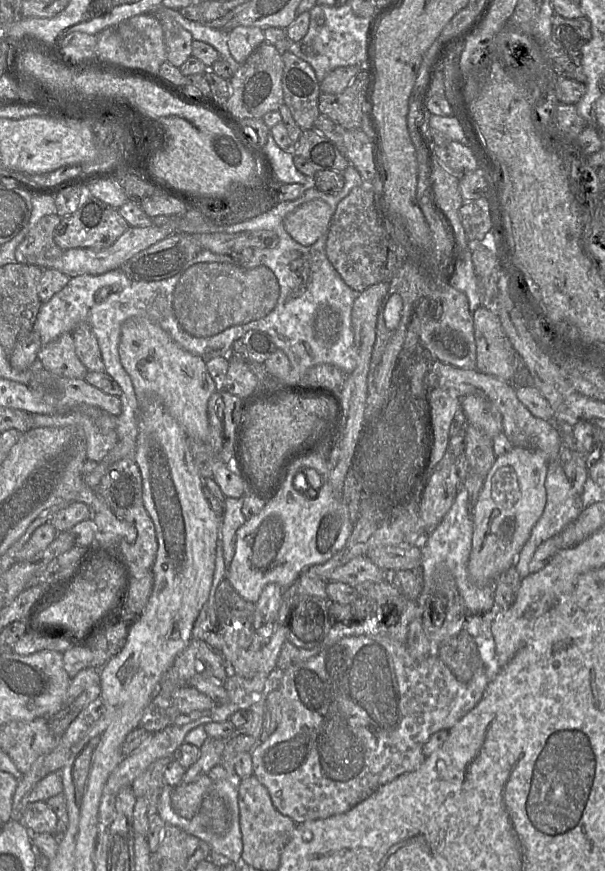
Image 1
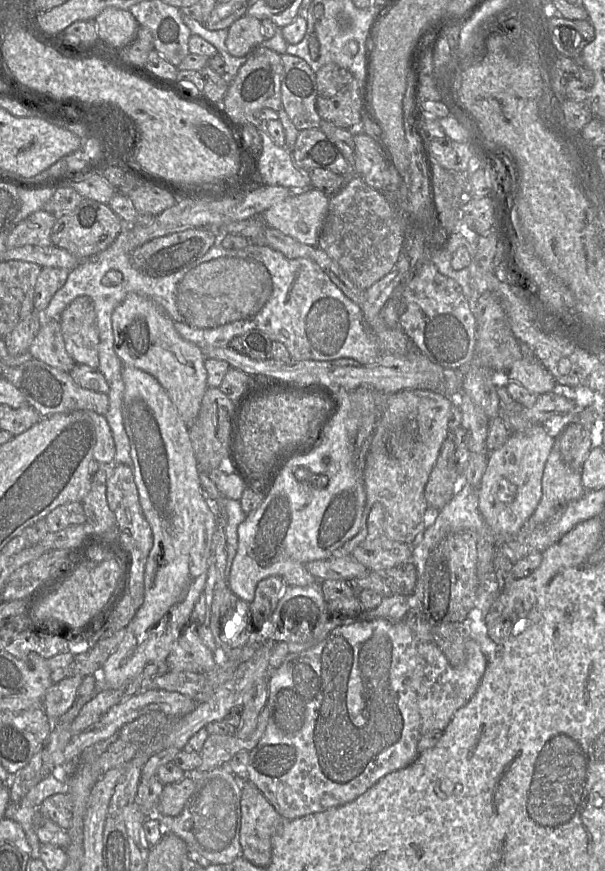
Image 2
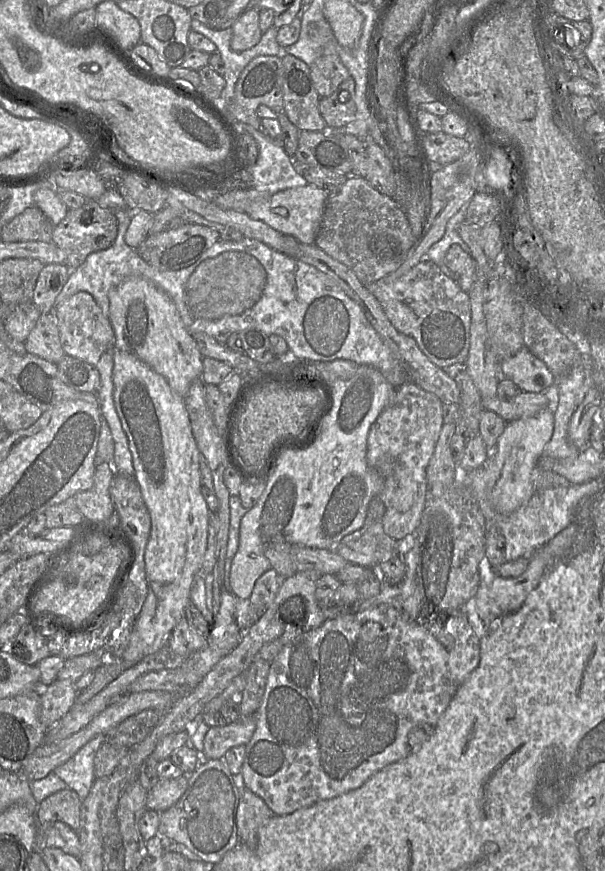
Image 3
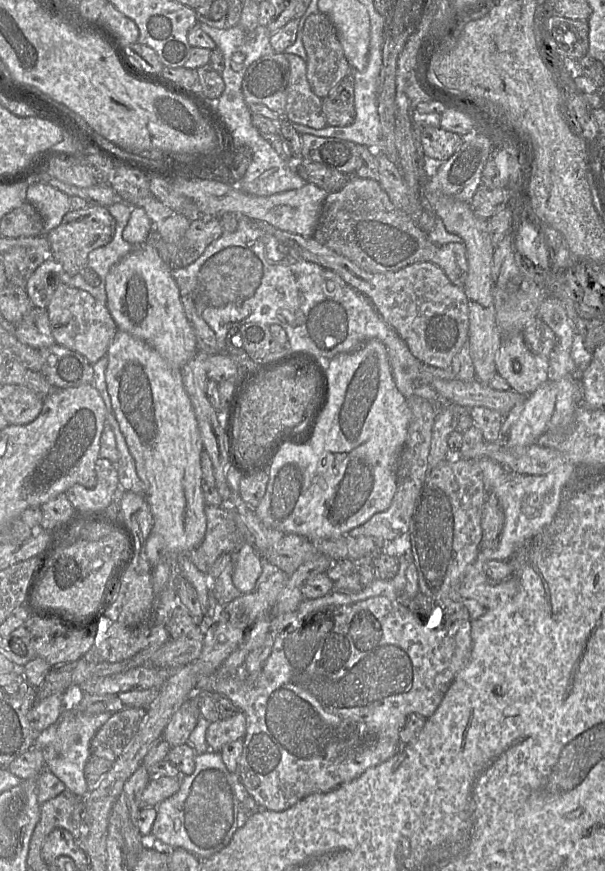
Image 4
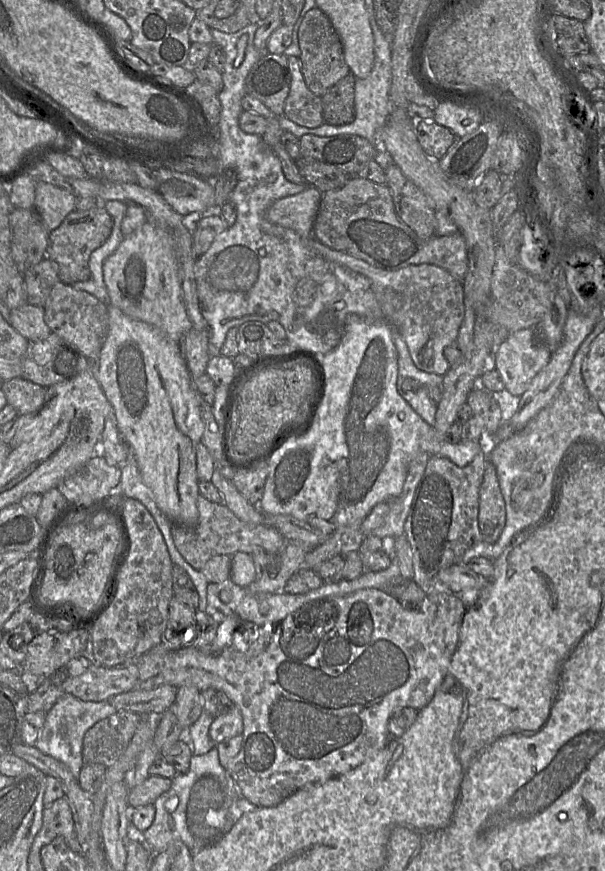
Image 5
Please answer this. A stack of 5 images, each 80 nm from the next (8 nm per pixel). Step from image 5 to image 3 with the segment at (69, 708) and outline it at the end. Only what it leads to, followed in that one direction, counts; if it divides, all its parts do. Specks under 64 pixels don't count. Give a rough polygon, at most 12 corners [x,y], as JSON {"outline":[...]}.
{"outline":[[96,736],[53,771],[81,799],[95,782]]}

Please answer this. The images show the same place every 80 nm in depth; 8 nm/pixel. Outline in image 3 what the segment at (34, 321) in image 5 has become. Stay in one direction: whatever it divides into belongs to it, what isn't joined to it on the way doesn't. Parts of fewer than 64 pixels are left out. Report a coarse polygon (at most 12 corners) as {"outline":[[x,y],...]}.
{"outline":[[54,312],[41,314],[24,342],[57,364],[64,352]]}

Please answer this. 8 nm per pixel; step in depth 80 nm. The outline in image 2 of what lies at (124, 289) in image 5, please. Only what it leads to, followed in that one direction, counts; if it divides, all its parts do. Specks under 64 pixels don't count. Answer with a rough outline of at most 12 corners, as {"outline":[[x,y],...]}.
{"outline":[[157,304],[115,308],[115,352],[156,378],[185,423],[208,388],[202,349]]}

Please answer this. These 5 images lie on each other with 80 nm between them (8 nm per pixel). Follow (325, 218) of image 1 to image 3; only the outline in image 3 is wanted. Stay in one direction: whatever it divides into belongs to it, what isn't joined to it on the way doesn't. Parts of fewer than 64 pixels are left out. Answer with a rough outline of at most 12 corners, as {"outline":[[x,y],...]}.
{"outline":[[307,183],[245,213],[314,244],[328,195]]}

